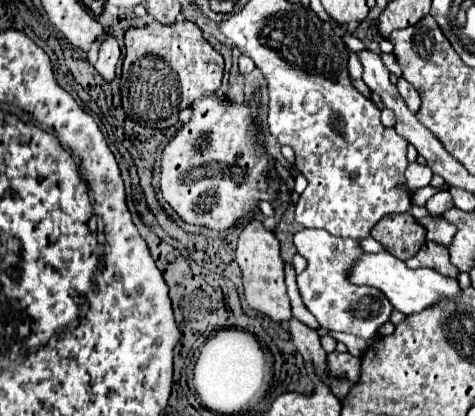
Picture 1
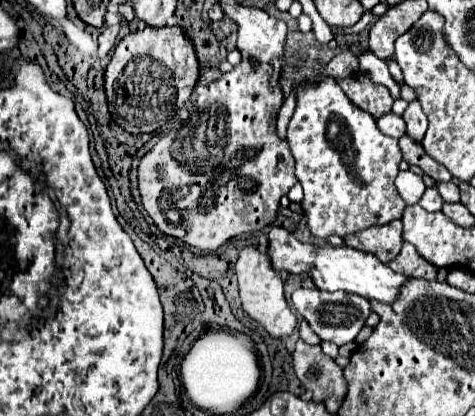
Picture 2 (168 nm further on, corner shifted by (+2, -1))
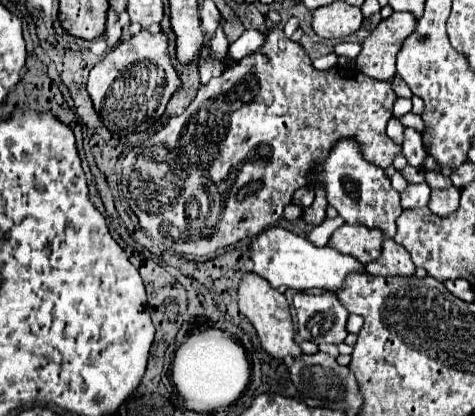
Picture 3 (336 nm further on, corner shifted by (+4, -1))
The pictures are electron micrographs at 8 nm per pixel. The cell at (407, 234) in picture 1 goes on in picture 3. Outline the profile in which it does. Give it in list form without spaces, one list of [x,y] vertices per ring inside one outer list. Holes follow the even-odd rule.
[[[343,224],[331,234],[327,242],[327,246],[339,250],[341,254],[359,258],[361,264],[375,260],[381,254],[381,244],[383,234],[379,230],[371,230],[361,224]]]

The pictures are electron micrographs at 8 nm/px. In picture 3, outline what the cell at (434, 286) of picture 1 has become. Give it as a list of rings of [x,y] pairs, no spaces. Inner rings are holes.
[[[271,226],[263,230],[259,236],[255,236],[249,244],[251,260],[253,260],[253,272],[265,278],[273,288],[293,288],[293,290],[311,290],[311,288],[325,288],[325,290],[339,290],[343,286],[343,280],[347,272],[363,272],[365,268],[351,256],[339,254],[337,250],[323,246],[315,248],[307,238],[295,236],[293,232]]]

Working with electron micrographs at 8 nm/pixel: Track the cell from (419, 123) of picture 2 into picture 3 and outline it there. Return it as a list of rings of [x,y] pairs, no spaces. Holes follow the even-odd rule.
[[[405,128],[405,142],[403,142],[403,156],[407,160],[409,166],[421,168],[423,160],[425,160],[425,148],[421,142],[421,134],[413,128]]]

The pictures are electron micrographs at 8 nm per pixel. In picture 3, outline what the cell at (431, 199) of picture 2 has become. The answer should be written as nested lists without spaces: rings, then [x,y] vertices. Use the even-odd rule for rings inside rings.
[[[409,184],[403,192],[401,192],[401,206],[403,208],[423,208],[429,202],[429,192],[431,188],[423,184]]]

